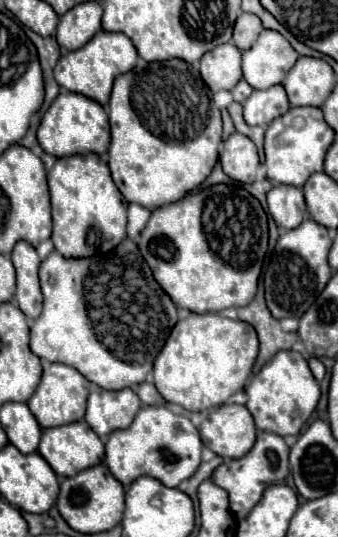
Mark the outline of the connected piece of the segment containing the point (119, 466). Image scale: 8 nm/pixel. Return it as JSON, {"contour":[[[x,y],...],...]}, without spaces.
{"contour":[[[142,406],[126,430],[114,430],[108,436],[106,466],[124,486],[130,486],[142,476],[150,476],[168,488],[176,488],[198,470],[202,448],[200,434],[186,416],[174,414],[166,406]]]}

